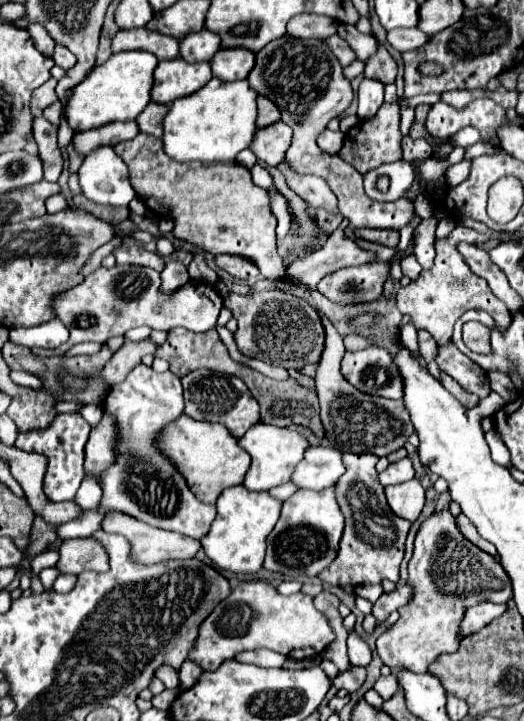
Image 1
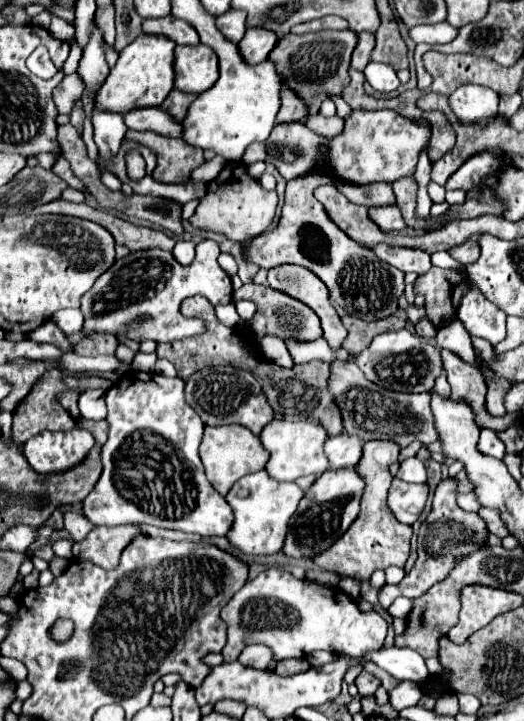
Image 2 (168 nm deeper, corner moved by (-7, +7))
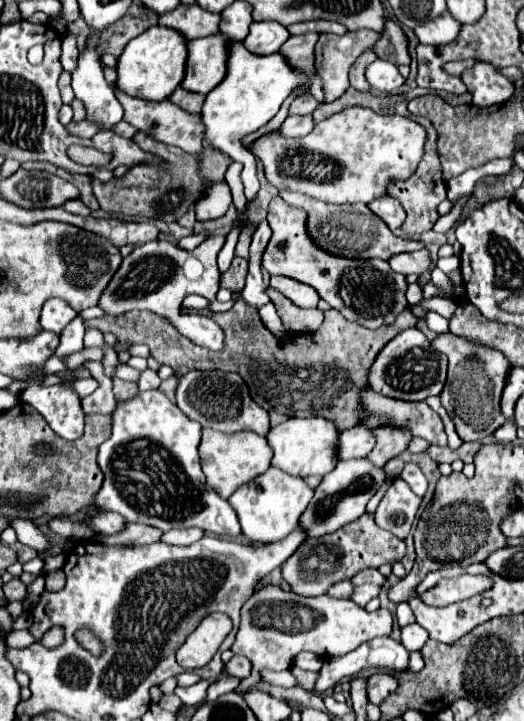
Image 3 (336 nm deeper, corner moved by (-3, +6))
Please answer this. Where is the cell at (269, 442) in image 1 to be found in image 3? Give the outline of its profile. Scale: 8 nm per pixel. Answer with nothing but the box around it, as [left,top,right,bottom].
[267,416,337,476]

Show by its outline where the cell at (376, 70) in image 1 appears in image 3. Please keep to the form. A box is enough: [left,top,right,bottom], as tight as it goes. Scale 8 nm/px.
[373,20,411,66]

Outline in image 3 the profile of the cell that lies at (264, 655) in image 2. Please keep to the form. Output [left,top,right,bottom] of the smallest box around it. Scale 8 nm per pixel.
[225,656,251,678]

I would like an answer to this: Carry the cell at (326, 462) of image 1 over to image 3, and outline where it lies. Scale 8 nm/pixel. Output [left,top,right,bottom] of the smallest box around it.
[337,426,375,460]

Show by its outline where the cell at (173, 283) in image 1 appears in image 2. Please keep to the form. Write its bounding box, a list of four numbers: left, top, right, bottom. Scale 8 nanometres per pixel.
[173,239,195,265]

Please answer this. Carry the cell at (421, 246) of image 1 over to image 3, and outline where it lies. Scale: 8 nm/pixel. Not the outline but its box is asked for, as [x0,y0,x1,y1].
[437,256,459,274]

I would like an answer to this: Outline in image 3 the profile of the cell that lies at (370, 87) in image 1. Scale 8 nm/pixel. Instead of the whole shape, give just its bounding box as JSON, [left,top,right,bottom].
[365,60,405,92]

